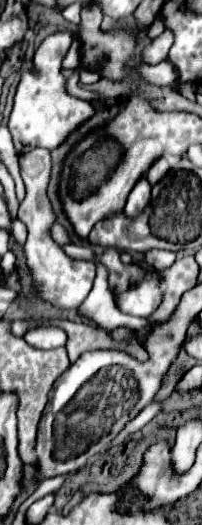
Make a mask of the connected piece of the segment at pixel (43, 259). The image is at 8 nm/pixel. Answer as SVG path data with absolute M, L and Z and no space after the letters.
M32 149L20 157L20 175L26 185L26 199L20 203L18 219L28 227L28 239L24 243L24 251L28 257L28 267L34 277L34 285L40 295L58 305L58 307L80 307L82 301L88 297L92 287L92 261L78 261L68 257L48 235L50 225L54 223L54 211L46 197L46 187L50 179L50 151L46 149Z

